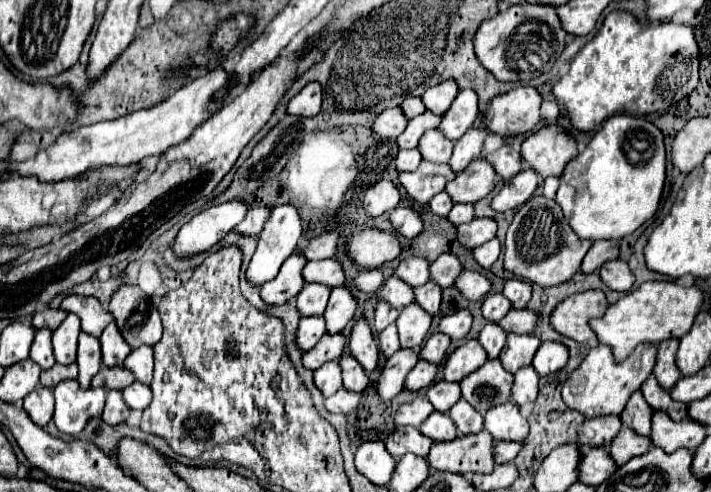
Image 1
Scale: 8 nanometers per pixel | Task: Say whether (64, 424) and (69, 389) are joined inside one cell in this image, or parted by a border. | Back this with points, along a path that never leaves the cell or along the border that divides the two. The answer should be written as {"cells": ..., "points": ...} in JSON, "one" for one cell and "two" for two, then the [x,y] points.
{"cells":"one","points":[[62,405]]}

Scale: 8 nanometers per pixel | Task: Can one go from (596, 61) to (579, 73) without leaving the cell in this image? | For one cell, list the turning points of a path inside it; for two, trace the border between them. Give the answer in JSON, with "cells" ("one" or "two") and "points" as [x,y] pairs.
{"cells":"one","points":[[584,61]]}

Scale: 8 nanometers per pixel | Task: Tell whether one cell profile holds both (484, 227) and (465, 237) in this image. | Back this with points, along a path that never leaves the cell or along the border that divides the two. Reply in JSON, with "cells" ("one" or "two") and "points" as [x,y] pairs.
{"cells":"one","points":[[474,228]]}

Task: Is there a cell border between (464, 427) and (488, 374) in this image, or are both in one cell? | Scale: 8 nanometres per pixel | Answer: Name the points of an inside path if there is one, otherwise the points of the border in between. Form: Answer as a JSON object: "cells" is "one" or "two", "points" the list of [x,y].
{"cells":"two","points":[[461,397],[466,402],[469,402],[470,406],[473,406],[480,414],[484,415]]}

